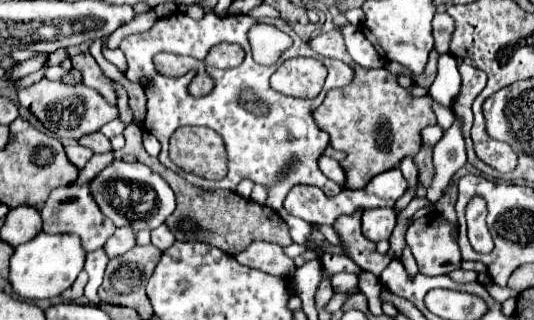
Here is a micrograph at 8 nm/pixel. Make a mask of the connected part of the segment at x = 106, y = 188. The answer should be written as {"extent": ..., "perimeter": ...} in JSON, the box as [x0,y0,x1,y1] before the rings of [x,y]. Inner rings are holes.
{"extent":[92,161,176,251],"perimeter":[[[112,161],[98,177],[92,179],[92,193],[96,197],[96,203],[100,205],[100,211],[108,219],[112,219],[112,223],[116,227],[132,225],[132,229],[138,229],[138,231],[142,231],[142,229],[152,231],[154,229],[152,231],[152,243],[160,251],[168,249],[174,243],[174,235],[168,229],[168,225],[164,223],[168,219],[168,215],[176,207],[174,193],[170,189],[170,185],[158,173],[154,173],[150,167],[146,167],[146,165],[138,163],[138,161],[134,161],[134,163]],[[136,189],[148,189],[148,195],[132,195]]]}

